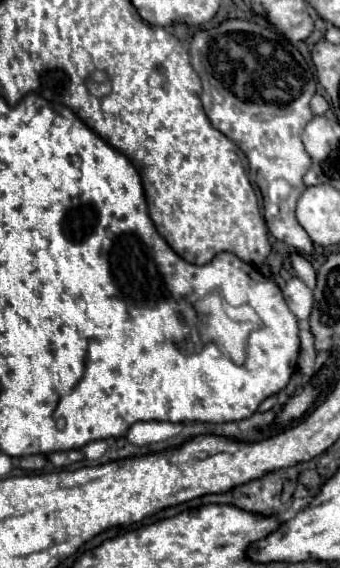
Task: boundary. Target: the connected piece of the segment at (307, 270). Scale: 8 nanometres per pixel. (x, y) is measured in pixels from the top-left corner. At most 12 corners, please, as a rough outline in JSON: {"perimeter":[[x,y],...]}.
{"perimeter":[[291,252],[295,274],[315,288],[315,268],[301,252]]}

